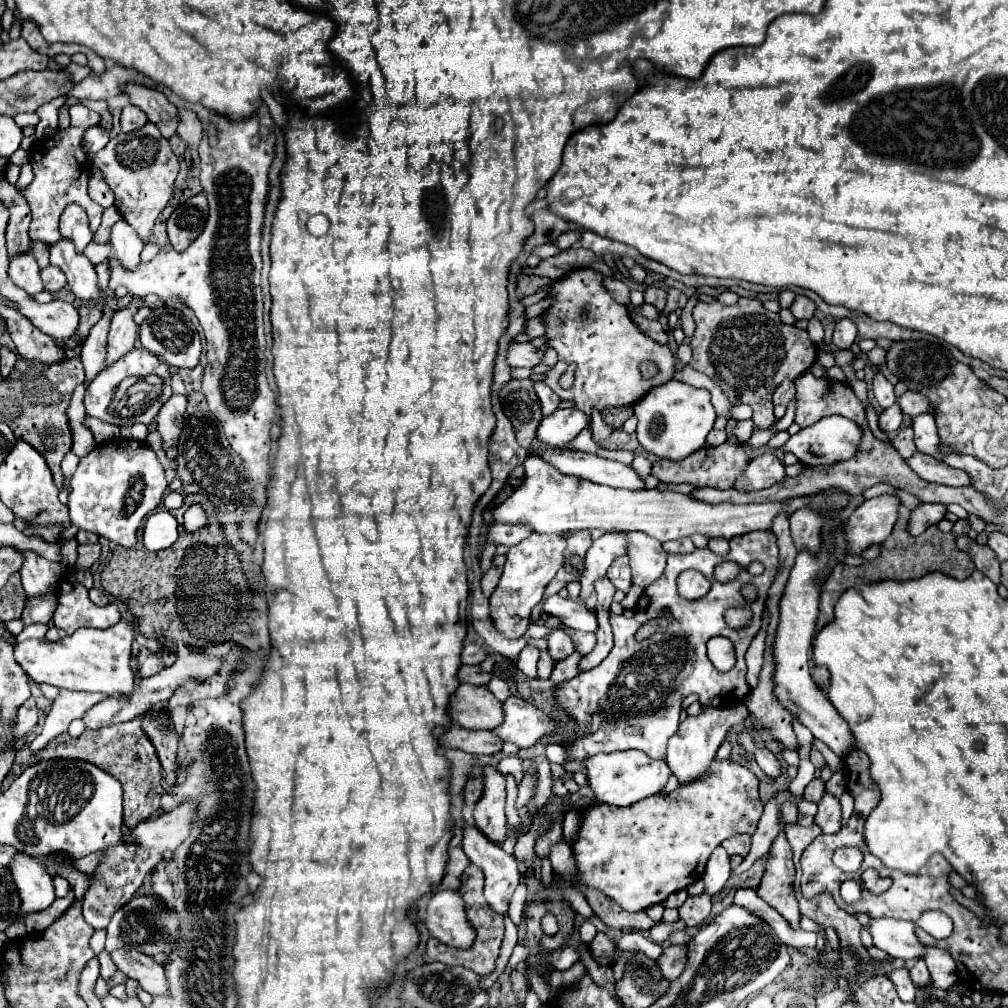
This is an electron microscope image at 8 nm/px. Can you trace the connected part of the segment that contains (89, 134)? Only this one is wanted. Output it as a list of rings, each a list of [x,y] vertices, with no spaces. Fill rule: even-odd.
[[[97,125],[97,127],[85,131],[83,149],[87,151],[87,155],[93,155],[93,153],[97,153],[99,149],[103,149],[103,147],[107,145],[107,141],[109,141],[109,131]]]

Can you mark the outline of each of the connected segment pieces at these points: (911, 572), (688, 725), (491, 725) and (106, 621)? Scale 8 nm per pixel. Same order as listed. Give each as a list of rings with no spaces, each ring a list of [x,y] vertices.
[[[899,507],[899,517],[895,521],[895,529],[893,533],[883,541],[881,545],[881,553],[877,559],[873,561],[865,561],[859,567],[847,567],[841,563],[833,569],[829,581],[821,587],[821,597],[819,597],[819,617],[817,617],[817,631],[823,629],[823,625],[829,625],[833,621],[833,609],[837,599],[841,597],[841,593],[845,593],[847,589],[855,587],[855,585],[865,585],[865,583],[879,583],[879,581],[909,581],[909,579],[919,579],[925,573],[933,573],[939,571],[943,575],[955,577],[955,579],[965,579],[975,571],[975,565],[971,563],[969,555],[959,551],[955,545],[955,537],[953,533],[943,533],[939,531],[935,525],[929,527],[923,535],[919,537],[911,537],[907,533],[907,519],[909,519],[909,509],[907,507]]]
[[[735,703],[731,707],[711,707],[711,709],[703,709],[699,715],[695,717],[687,717],[677,733],[669,739],[669,747],[667,747],[667,765],[671,767],[671,771],[679,777],[679,783],[689,783],[695,781],[699,777],[705,775],[705,771],[709,769],[711,761],[715,759],[715,753],[719,749],[719,745],[723,743],[725,735],[729,733],[729,729],[735,723],[741,723],[749,717],[749,711],[743,703]]]
[[[463,683],[451,699],[451,719],[465,729],[495,729],[503,723],[503,703],[487,689]]]
[[[65,573],[59,585],[59,607],[55,611],[53,623],[65,629],[69,635],[79,627],[107,629],[121,619],[121,613],[115,603],[105,607],[95,605],[89,599],[87,589],[75,579],[73,573]]]

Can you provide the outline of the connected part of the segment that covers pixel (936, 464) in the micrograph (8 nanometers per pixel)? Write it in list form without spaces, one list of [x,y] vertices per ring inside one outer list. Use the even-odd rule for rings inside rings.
[[[915,453],[913,457],[905,459],[907,465],[921,477],[927,479],[931,483],[943,483],[943,485],[951,485],[951,487],[963,487],[963,485],[971,485],[971,479],[965,471],[953,469],[949,465],[945,465],[943,461],[937,461],[929,455],[923,453]]]

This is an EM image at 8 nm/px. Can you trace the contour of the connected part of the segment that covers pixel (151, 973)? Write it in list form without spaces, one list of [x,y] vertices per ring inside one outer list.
[[[115,949],[111,959],[121,973],[129,979],[135,979],[151,995],[167,995],[167,979],[163,965],[153,961],[149,955],[143,955],[137,949]]]

